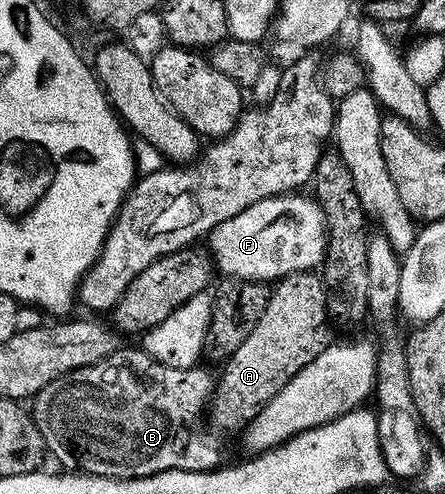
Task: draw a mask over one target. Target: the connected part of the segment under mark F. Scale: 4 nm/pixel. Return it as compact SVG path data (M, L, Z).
M305 193L272 195L270 199L255 201L255 205L247 205L243 213L235 213L235 217L210 231L207 251L214 268L228 278L258 281L280 281L296 271L320 268L329 237L324 209L317 199L301 194Z

